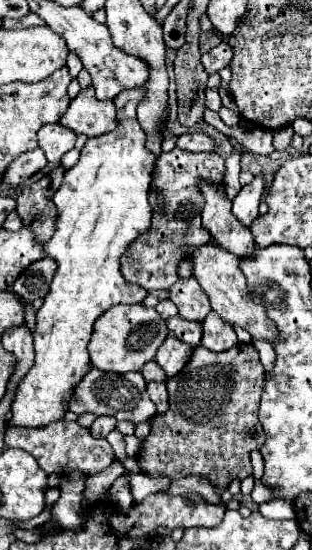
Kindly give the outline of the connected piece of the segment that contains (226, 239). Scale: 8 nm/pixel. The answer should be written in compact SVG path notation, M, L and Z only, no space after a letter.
M204 179L198 183L198 189L206 201L202 209L202 225L210 231L216 243L240 259L252 255L254 237L250 229L232 215L232 201L226 197L224 185Z

